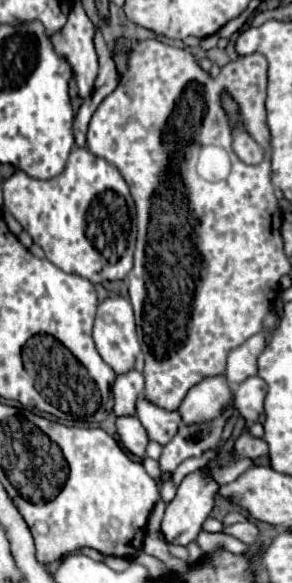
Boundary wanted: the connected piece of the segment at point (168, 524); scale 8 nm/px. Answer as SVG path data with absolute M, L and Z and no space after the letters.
M199 468L199 470L187 474L183 478L183 482L177 488L175 498L167 504L167 510L165 510L165 516L163 516L163 522L161 522L161 530L167 538L167 542L187 546L189 542L193 542L197 538L203 522L207 520L209 512L215 506L217 490L219 490L219 484L213 480L213 476L209 476L209 468Z

